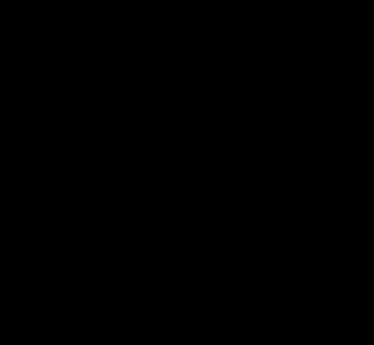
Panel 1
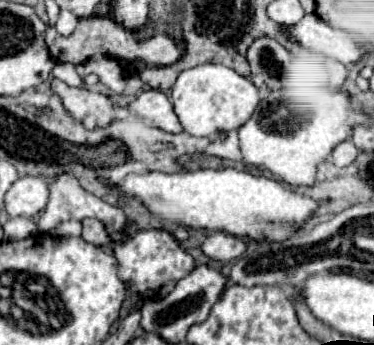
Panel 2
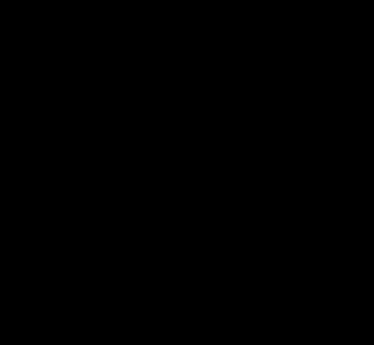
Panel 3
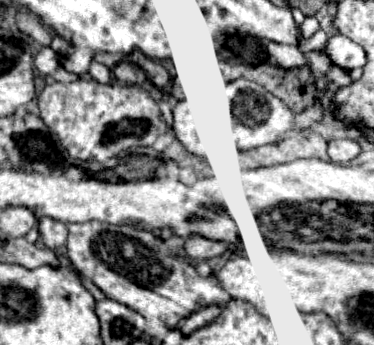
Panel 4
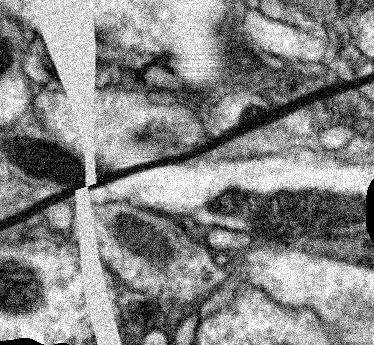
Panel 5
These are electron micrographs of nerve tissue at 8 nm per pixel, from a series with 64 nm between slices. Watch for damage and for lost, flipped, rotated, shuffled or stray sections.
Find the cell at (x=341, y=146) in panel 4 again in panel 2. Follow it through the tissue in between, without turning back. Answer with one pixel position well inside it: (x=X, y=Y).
(x=345, y=155)

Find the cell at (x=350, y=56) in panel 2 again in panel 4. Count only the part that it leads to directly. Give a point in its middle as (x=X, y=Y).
(x=124, y=3)

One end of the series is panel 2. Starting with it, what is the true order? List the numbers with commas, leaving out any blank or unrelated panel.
2, 5, 4

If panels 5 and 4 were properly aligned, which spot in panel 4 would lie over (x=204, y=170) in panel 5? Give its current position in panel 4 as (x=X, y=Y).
(x=176, y=186)

